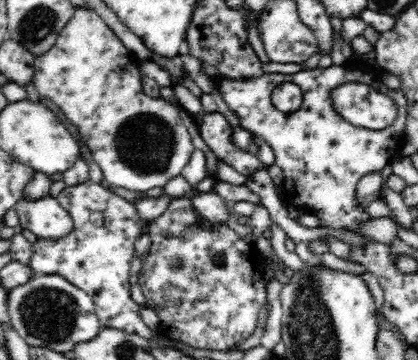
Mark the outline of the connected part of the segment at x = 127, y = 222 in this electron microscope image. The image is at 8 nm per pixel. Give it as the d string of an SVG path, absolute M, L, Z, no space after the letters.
M92 181L76 186L66 186L62 189L59 198L61 207L64 207L72 217L75 228L73 233L66 239L58 242L44 242L38 240L33 244L34 256L29 266L40 275L59 275L68 283L87 293L95 306L96 316L100 319L103 327L116 328L131 334L137 334L148 341L162 341L164 333L159 330L151 330L142 320L141 308L131 298L130 269L134 259L135 243L148 231L148 222L140 218L135 205L128 203L111 192L106 185L96 185Z

